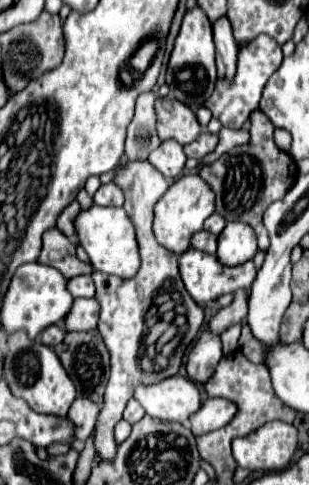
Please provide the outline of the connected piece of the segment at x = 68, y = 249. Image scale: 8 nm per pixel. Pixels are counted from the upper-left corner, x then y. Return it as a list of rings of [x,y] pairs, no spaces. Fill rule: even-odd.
[[[49,229],[43,237],[43,251],[37,259],[43,265],[51,265],[59,269],[67,279],[77,275],[91,275],[95,269],[91,263],[83,263],[75,255],[75,243],[67,239],[59,229]]]

